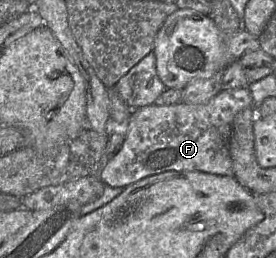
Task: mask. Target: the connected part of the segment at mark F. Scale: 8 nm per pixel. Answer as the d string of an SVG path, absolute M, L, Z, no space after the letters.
M248 88L221 90L205 104L177 103L158 106L155 104L133 109L128 120L126 138L119 151L99 172L105 186L125 188L146 177L169 171L199 171L220 176L234 177L233 163L229 152L229 141L235 116L253 105Z

